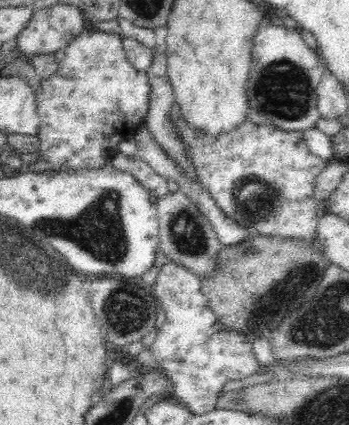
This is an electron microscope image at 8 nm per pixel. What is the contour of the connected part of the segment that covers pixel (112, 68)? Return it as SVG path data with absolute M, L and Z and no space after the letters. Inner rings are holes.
M92 29L84 30L75 37L75 39L71 40L71 43L64 48L61 54L62 56L60 60L58 60L57 75L50 77L50 79L42 80L42 86L35 94L40 117L40 126L37 136L40 139L40 153L43 159L30 166L31 172L59 171L59 169L95 169L95 167L103 167L109 164L109 159L111 159L111 155L117 151L119 143L122 143L125 139L132 139L133 133L137 131L137 127L139 127L141 123L146 123L150 93L149 80L147 80L146 71L137 71L137 69L129 63L129 60L127 60L119 34Z

